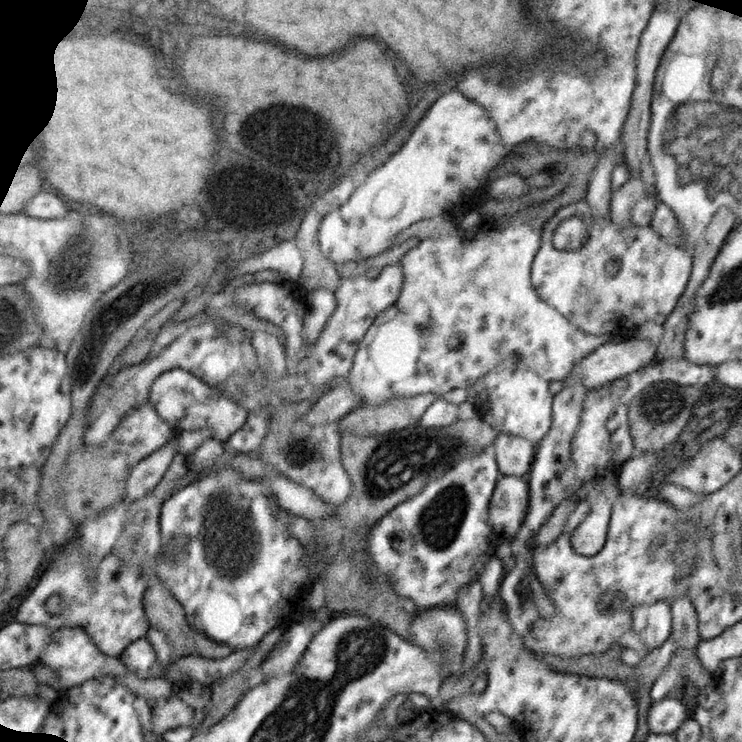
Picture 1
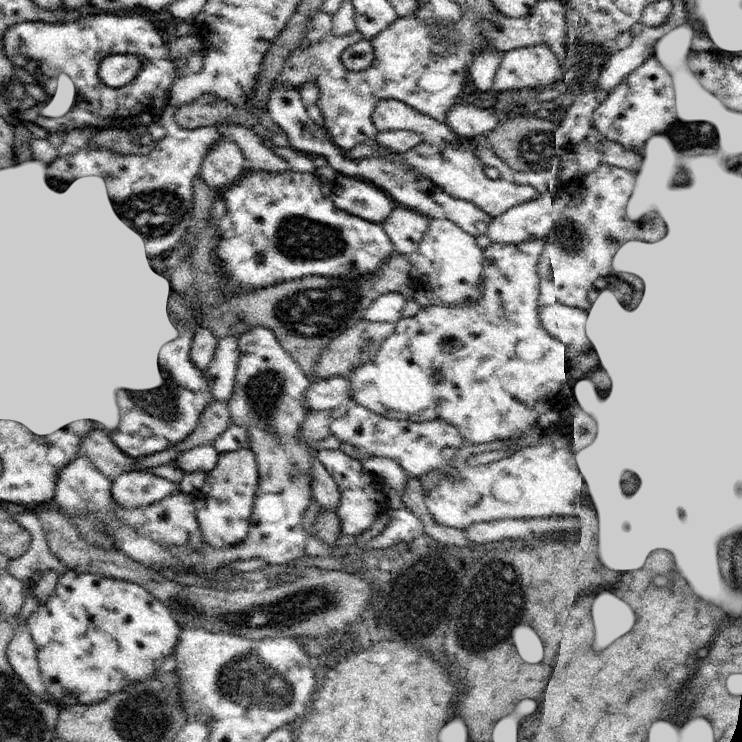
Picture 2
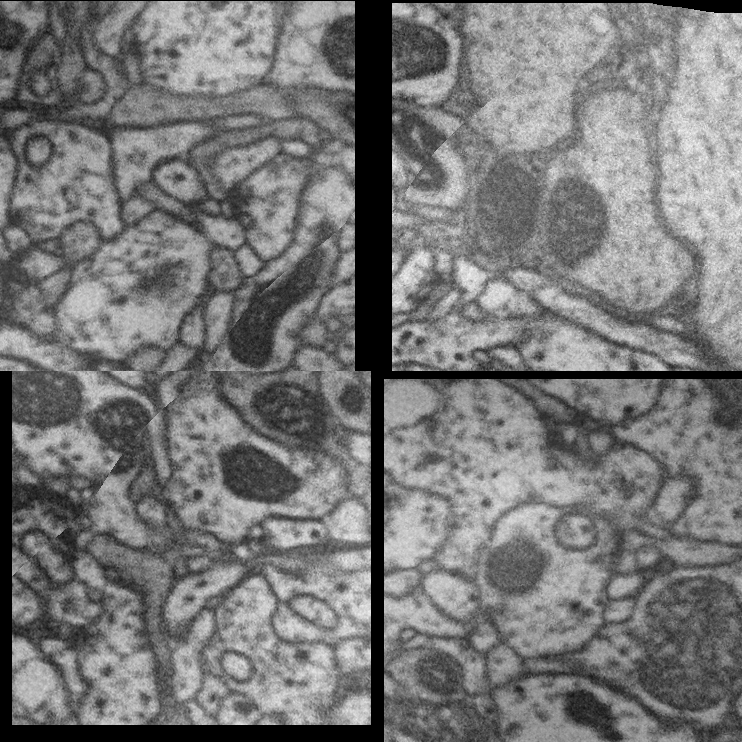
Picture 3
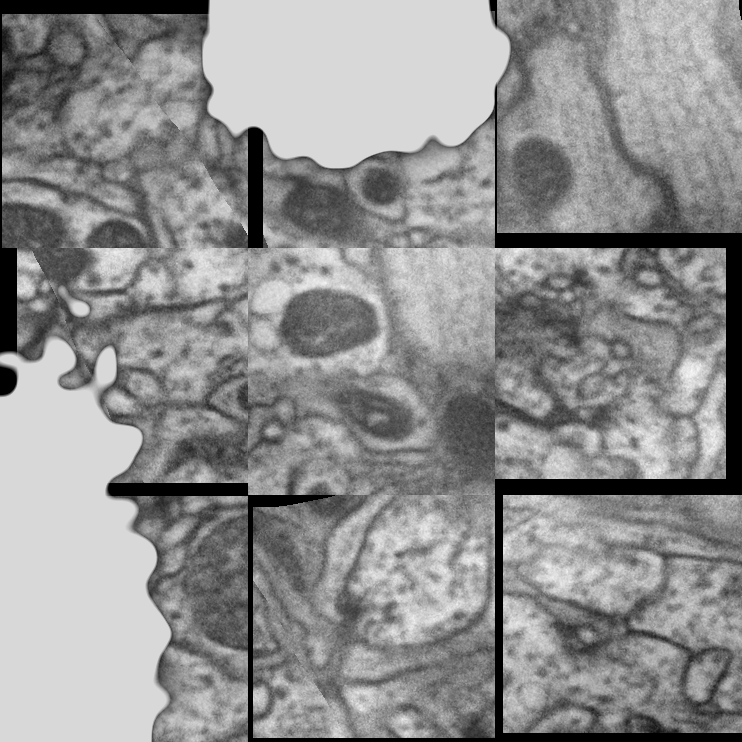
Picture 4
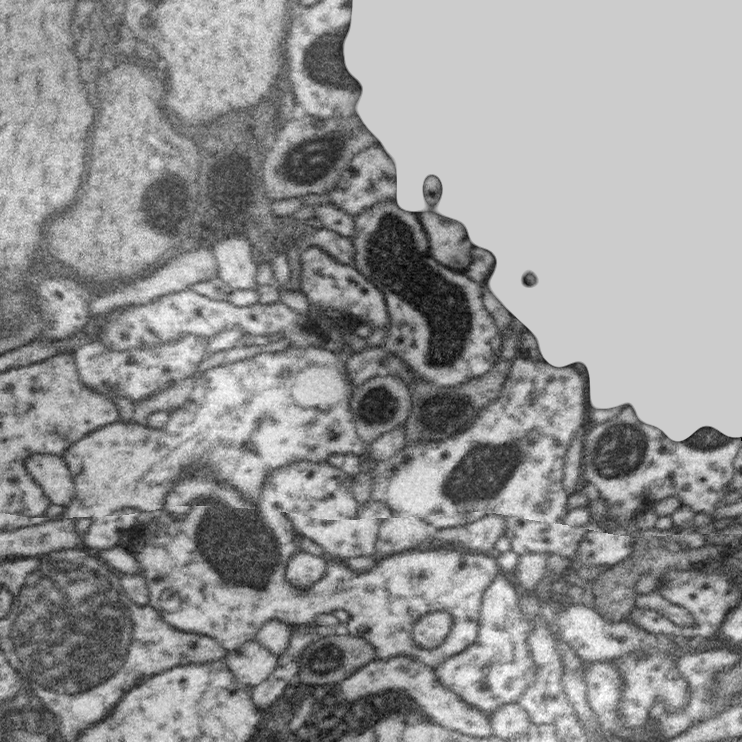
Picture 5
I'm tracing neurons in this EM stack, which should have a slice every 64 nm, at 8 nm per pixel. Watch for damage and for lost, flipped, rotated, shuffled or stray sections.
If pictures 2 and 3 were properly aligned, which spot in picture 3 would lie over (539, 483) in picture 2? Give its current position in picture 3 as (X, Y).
(574, 359)

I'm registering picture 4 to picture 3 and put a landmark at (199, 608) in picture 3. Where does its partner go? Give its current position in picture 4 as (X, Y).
(712, 365)

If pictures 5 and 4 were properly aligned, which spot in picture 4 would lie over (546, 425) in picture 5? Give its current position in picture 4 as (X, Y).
(186, 209)

